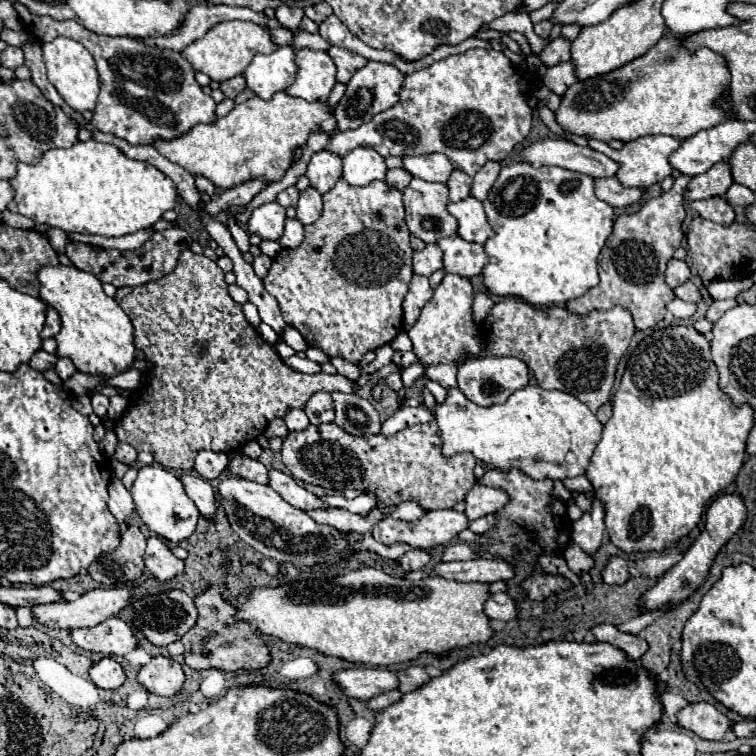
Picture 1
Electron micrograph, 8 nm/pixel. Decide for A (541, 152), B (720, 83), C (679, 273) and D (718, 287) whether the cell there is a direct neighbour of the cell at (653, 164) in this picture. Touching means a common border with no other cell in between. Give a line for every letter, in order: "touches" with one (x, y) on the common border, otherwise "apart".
A: touches (607, 157)
B: touches (655, 134)
C: apart
D: apart

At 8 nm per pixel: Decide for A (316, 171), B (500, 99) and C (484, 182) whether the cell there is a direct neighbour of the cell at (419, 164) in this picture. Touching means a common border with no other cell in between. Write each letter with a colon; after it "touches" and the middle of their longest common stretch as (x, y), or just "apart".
A: apart
B: touches (432, 153)
C: apart

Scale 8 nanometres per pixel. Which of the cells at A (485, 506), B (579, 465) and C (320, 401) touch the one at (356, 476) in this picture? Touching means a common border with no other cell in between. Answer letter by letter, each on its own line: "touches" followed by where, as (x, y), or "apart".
A: touches (468, 491)
B: touches (454, 453)
C: touches (323, 423)

